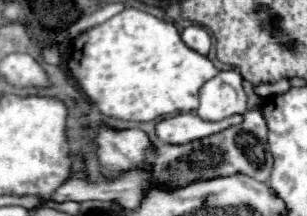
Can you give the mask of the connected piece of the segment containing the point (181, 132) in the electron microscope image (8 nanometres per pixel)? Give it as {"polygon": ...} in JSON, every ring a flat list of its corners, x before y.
{"polygon":[[174,114,174,116,162,118,156,124,156,136,166,144,186,144,192,140,200,140,210,134,216,134,232,124,240,124,242,120,244,118,240,114,230,116,222,122,206,122,196,114]]}

